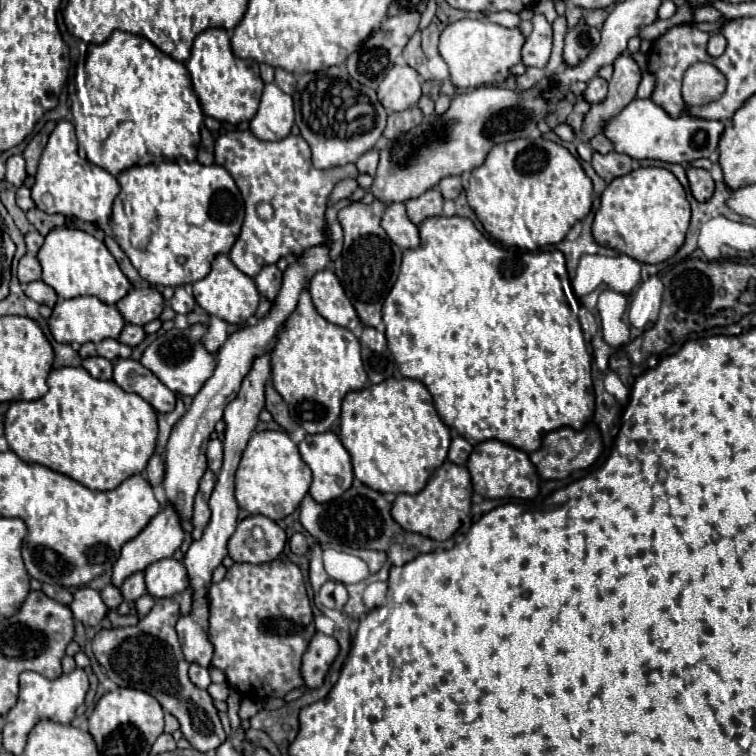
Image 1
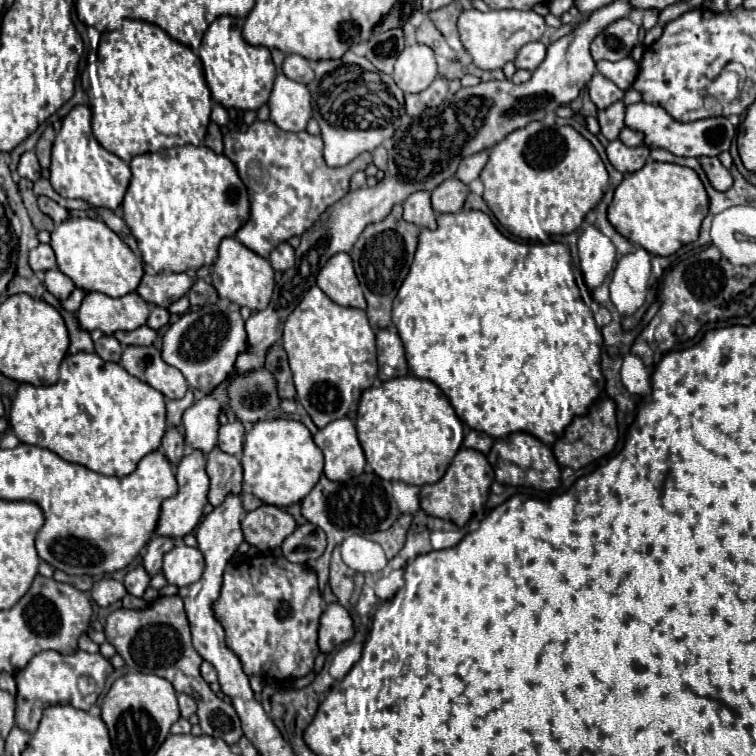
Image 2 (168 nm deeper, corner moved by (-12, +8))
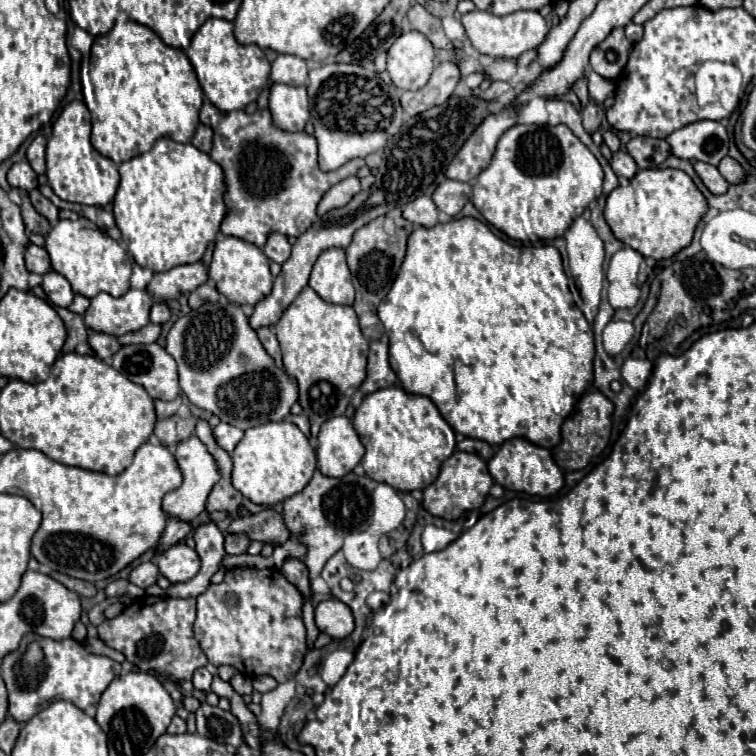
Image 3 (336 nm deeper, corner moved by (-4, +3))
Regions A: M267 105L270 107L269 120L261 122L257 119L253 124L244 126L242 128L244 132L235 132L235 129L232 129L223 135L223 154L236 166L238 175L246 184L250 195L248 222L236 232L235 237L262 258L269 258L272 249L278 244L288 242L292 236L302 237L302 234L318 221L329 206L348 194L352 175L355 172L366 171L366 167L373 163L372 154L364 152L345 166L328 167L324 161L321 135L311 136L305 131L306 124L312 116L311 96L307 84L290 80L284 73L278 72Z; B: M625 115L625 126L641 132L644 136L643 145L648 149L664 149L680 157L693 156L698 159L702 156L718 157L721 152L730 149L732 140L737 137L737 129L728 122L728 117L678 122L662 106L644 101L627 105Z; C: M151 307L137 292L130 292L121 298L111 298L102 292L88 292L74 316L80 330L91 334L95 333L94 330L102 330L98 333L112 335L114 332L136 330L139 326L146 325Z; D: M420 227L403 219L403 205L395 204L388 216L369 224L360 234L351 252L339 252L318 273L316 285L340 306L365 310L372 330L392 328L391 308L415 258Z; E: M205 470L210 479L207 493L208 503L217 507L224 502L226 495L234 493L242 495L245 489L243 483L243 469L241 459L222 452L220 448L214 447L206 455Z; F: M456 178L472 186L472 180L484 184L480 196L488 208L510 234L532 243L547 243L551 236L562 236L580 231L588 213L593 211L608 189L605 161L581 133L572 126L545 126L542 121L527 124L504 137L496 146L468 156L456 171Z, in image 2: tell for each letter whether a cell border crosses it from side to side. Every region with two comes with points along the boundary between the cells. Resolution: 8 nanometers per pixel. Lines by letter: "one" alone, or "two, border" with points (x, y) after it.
A: two, border (269, 120), (273, 121), (281, 129), (304, 131)
B: one
C: one
D: two, border (349, 253), (355, 276), (366, 303), (365, 309)
E: one
F: two, border (489, 150), (485, 164), (478, 176), (478, 181)

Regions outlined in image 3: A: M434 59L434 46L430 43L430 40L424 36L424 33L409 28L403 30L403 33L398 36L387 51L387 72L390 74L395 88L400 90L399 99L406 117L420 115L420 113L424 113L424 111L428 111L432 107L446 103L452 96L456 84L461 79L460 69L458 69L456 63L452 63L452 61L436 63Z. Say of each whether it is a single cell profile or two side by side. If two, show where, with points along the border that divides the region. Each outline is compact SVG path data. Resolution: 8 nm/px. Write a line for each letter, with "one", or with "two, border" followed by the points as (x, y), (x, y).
A: two, border (436, 63), (429, 78), (421, 87), (415, 90), (400, 91)

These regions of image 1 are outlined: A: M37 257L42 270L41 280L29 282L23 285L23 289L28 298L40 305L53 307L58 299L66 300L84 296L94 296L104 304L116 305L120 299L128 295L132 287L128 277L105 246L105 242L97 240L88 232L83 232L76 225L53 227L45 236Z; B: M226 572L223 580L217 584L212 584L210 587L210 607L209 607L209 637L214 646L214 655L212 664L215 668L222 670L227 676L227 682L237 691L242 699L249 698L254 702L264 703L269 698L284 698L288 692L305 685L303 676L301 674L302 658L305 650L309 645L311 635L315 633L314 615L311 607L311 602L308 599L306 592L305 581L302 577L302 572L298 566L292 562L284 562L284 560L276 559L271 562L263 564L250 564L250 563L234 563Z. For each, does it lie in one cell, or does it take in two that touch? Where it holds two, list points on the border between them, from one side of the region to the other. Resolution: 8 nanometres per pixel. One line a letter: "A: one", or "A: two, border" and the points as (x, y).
A: two, border (41, 280), (45, 281), (59, 298)
B: one

